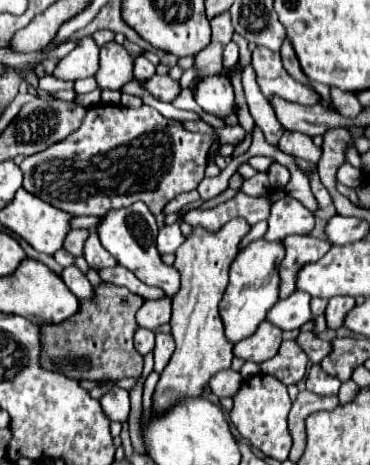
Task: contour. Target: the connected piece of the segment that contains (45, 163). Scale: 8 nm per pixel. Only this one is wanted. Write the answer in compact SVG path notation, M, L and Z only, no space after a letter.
M102 102L86 108L82 126L74 130L70 138L64 138L48 150L24 158L20 168L24 172L24 188L30 194L74 216L102 216L106 214L106 210L120 210L132 206L138 200L142 200L152 214L160 214L166 204L178 194L196 190L196 186L204 178L210 144L215 140L219 144L240 144L244 138L246 132L242 130L242 126L226 125L221 129L215 128L215 135L207 135L186 130L182 122L164 118L148 104L142 104L140 108L126 108L122 104Z

